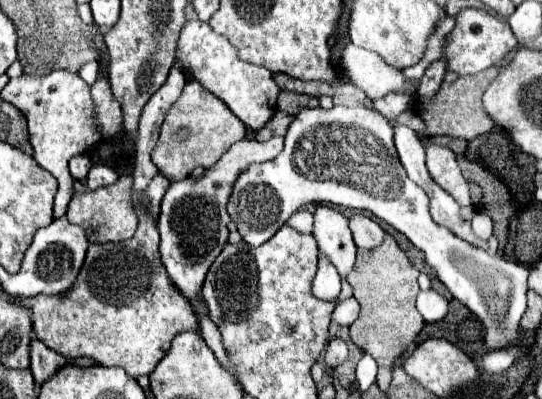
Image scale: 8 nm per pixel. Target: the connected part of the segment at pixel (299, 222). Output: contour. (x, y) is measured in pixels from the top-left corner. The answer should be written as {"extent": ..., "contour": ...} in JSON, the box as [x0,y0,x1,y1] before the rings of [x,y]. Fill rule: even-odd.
{"extent":[286,211,312,233],"contour":[[[296,211],[286,223],[292,227],[292,229],[298,229],[300,233],[310,233],[312,231],[312,213],[310,211]]]}

